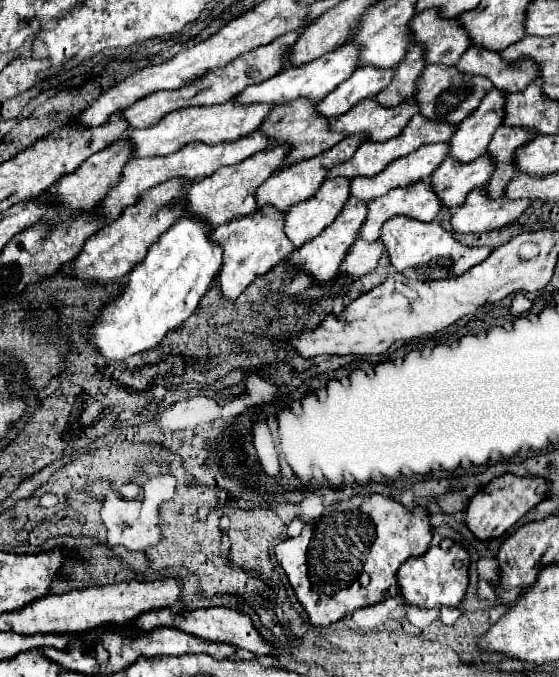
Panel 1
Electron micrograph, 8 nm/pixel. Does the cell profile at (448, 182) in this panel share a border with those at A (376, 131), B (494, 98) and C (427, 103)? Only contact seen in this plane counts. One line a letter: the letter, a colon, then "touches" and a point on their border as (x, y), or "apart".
A: apart
B: touches (464, 163)
C: apart

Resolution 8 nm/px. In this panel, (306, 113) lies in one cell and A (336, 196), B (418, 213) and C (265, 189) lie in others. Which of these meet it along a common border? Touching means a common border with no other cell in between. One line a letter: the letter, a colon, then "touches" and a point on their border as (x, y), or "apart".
A: apart
B: apart
C: touches (316, 155)

